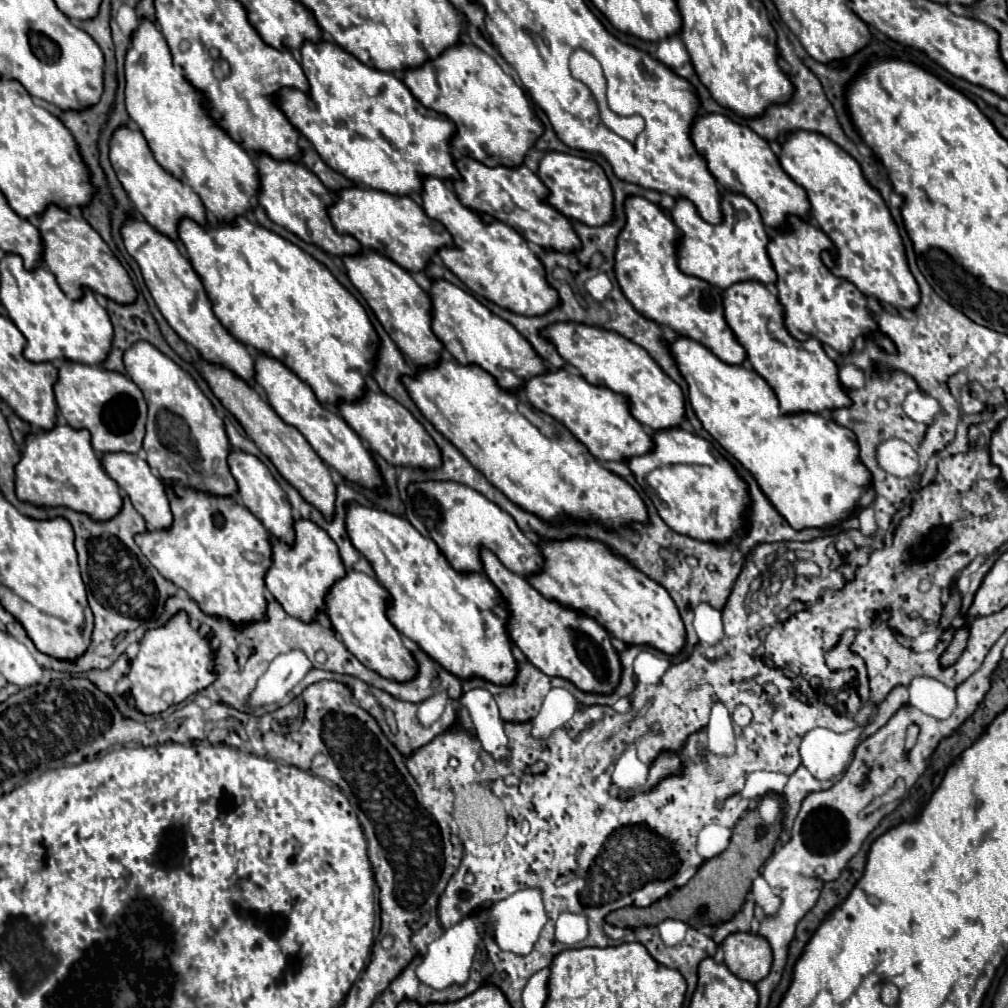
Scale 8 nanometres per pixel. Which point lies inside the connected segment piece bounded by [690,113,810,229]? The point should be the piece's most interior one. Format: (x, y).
(741, 161)

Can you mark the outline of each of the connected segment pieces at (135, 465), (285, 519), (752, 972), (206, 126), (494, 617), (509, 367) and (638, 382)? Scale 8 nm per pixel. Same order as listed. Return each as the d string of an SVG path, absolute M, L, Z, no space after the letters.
M104 453L102 465L104 465L106 473L118 483L118 487L128 493L134 509L144 517L148 529L166 529L172 525L172 513L170 513L168 499L164 493L164 483L160 477L156 477L150 471L150 467L144 459L140 459L134 453Z
M232 449L230 451L228 465L230 465L230 473L234 475L236 485L238 485L238 499L240 499L240 503L244 507L248 507L262 521L262 525L268 529L270 535L274 535L274 537L278 537L278 539L282 539L286 543L292 543L294 541L292 507L288 503L286 493L282 491L282 487L272 477L270 469L258 457L254 457L254 455L246 453L246 451L240 451L240 449Z
M736 931L724 939L722 949L724 963L736 977L758 983L768 975L772 965L772 949L766 937L748 931Z
M146 17L140 19L130 37L124 75L126 111L142 131L156 161L184 185L192 187L218 221L232 221L236 215L252 209L258 191L254 159L212 119L204 93L184 77L182 67L174 65L164 35Z
M348 503L346 505L346 533L352 545L374 569L378 583L382 583L382 587L388 591L390 599L388 599L386 615L400 633L404 633L434 661L438 661L442 667L446 667L450 673L462 679L478 675L498 685L512 683L514 673L516 673L516 659L510 651L508 633L506 633L508 609L500 593L496 591L496 587L484 573L456 571L432 539L422 537L410 525L408 519L402 519L400 515L394 515L388 511L370 509L360 503Z
M432 279L428 295L432 301L432 331L458 363L480 365L490 375L494 375L498 385L506 391L520 389L526 379L546 371L542 359L538 359L530 343L522 339L522 335L518 335L518 331L510 323L494 315L488 307L484 307L474 295L462 291L460 287L444 279Z
M552 323L540 331L540 335L550 341L560 357L576 367L580 375L598 387L606 387L614 393L628 397L630 413L636 421L646 425L652 431L670 429L680 425L684 419L684 395L682 389L658 367L658 363L646 353L646 349L638 347L630 339L618 335L616 331L608 331L602 327L592 327L584 323Z

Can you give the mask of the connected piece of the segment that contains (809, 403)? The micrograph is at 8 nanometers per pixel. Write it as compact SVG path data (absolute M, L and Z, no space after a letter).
M738 281L722 291L724 317L734 331L738 343L746 349L748 361L774 389L780 413L820 413L822 409L838 409L850 405L844 387L838 381L836 363L824 353L822 343L814 337L796 341L784 327L782 305L772 291L760 281Z

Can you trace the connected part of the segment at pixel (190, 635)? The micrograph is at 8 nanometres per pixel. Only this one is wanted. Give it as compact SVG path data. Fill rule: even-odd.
M178 611L162 627L148 629L128 673L132 683L130 695L134 697L136 707L146 715L158 715L204 691L218 677L214 671L214 655L216 651L212 651L210 637L192 627L186 611Z

